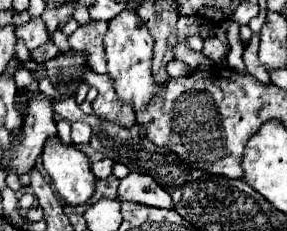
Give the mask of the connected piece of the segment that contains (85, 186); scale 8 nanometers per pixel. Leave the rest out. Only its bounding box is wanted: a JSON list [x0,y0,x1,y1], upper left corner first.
[43,135,97,205]

